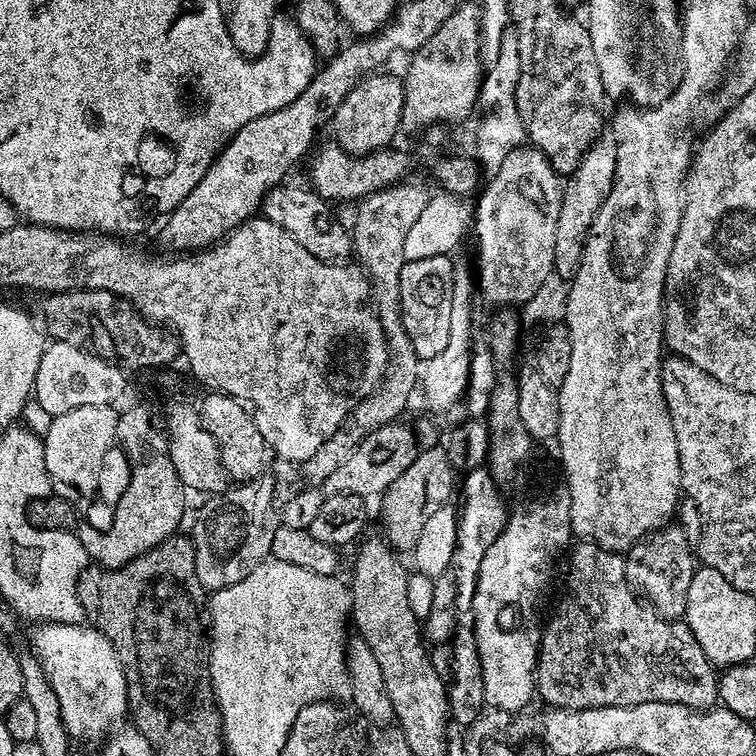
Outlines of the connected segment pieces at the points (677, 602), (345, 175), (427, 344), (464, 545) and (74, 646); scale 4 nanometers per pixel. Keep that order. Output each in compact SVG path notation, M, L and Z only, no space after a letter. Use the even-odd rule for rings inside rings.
M672 522L658 528L628 549L624 556L626 582L643 599L648 601L656 613L667 620L681 619L686 610L686 593L690 590L690 578L694 578L698 567L694 555L694 544L683 532L679 523Z
M327 142L320 149L317 147L311 153L312 169L308 176L310 187L326 201L352 200L359 202L383 188L389 188L401 183L409 175L412 164L404 152L399 152L396 146L379 148L376 152L368 152L364 156L354 157L346 149L335 142Z
M452 256L438 258L418 258L405 260L402 266L402 286L400 287L400 309L402 310L402 326L406 326L406 334L414 346L417 357L421 361L434 358L446 346L450 335L450 298L452 297Z
M487 467L467 473L463 477L462 488L463 484L464 497L458 503L458 536L454 554L450 557L450 566L446 566L446 570L435 577L433 605L429 616L422 620L422 631L433 645L445 644L458 631L456 619L471 613L474 590L478 586L478 570L482 570L482 558L486 558L486 550L490 550L490 546L494 546L502 534L510 515L509 505L504 505L504 496L500 493L501 485L493 480Z
M40 622L33 628L36 629L32 632L30 652L42 666L58 698L69 737L84 744L103 741L121 723L119 720L128 716L128 683L114 646L97 628L84 624Z

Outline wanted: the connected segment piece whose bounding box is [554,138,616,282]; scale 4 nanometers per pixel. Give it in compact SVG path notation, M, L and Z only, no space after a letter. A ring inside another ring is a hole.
M601 138L593 142L580 165L567 177L560 193L558 230L554 238L554 272L564 282L571 281L572 275L578 270L590 226L612 189L616 173L616 145L611 139L608 140Z

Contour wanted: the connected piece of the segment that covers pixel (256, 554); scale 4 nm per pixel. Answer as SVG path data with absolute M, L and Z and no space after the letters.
M315 455L310 460L299 464L290 460L273 459L267 472L263 472L254 480L245 480L237 483L236 488L209 495L208 500L200 508L196 521L192 524L190 539L194 546L194 570L198 574L198 582L209 593L222 590L226 586L234 586L234 582L242 582L250 570L259 564L261 560L269 559L274 542L276 529L280 527L280 512L284 509L291 496L299 489L308 486L316 486L327 478L328 473L336 469L337 461L324 455Z

